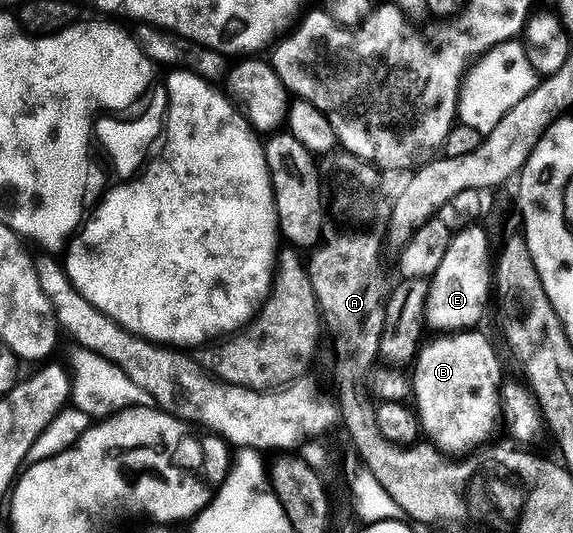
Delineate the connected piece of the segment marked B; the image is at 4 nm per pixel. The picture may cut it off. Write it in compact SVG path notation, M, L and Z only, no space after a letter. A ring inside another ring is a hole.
M466 329L464 331L455 331L452 333L441 333L430 341L422 342L416 359L412 360L411 368L411 395L415 400L417 398L416 410L419 412L419 427L422 432L425 431L427 434L428 442L432 443L433 446L441 448L446 453L468 453L474 449L480 448L482 444L486 442L485 439L493 431L493 411L495 415L495 408L499 403L499 392L501 384L503 382L503 376L501 376L501 363L497 360L497 351L493 348L493 343L488 339L487 336L481 332L481 329Z

